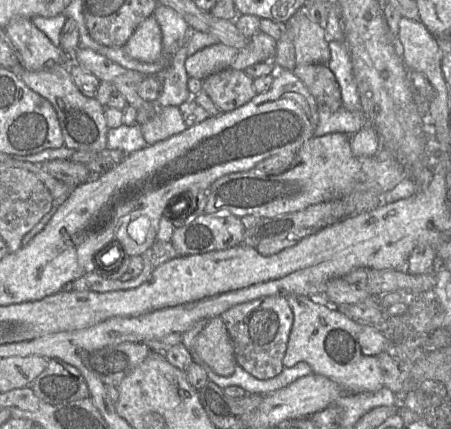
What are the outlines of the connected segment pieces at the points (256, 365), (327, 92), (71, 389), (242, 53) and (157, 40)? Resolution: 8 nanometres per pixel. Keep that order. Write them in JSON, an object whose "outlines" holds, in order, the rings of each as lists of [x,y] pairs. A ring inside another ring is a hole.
{"outlines":[[[[266,296],[237,304],[220,316],[233,343],[238,366],[260,380],[274,378],[282,372],[282,361],[293,325],[293,312],[286,296]]],[[[326,64],[296,65],[293,73],[304,83],[319,107],[336,111],[343,106],[339,84]]],[[[58,358],[48,360],[46,369],[28,386],[41,400],[64,405],[90,397],[81,372]]],[[[258,31],[249,43],[238,52],[230,68],[244,71],[246,68],[261,62],[274,59],[277,41],[264,32]]],[[[153,15],[139,24],[123,48],[131,58],[140,62],[155,63],[161,59],[162,33]]]]}

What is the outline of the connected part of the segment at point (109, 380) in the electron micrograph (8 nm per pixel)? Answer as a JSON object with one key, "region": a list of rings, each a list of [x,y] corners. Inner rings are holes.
{"region":[[[145,343],[108,345],[90,355],[90,366],[106,386],[117,387],[151,353]]]}

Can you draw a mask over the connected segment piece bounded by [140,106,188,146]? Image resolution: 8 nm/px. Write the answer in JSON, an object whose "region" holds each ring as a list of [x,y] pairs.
{"region":[[[167,106],[160,108],[158,113],[140,128],[145,141],[150,146],[183,132],[188,126],[179,107]]]}

